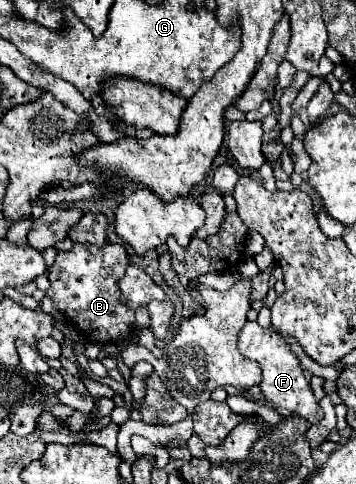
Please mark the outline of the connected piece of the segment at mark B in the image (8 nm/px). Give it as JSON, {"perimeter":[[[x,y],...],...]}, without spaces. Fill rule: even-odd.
{"perimeter":[[[78,243],[70,251],[60,251],[56,255],[48,273],[50,289],[46,291],[46,297],[50,297],[58,311],[62,311],[88,339],[116,343],[120,335],[130,335],[134,329],[134,311],[128,311],[128,307],[120,303],[120,291],[116,291],[116,283],[124,277],[128,265],[130,257],[124,245],[106,243],[104,247],[92,247]]]}

